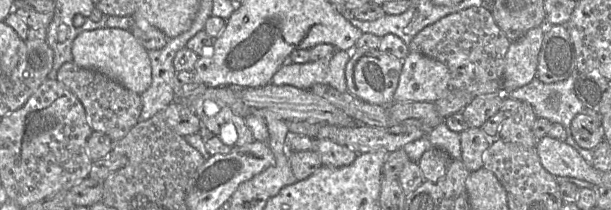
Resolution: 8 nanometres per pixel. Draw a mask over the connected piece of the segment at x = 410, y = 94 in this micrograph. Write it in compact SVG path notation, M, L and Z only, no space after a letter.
M410 51L403 60L393 102L436 102L449 89L446 65L419 52Z

